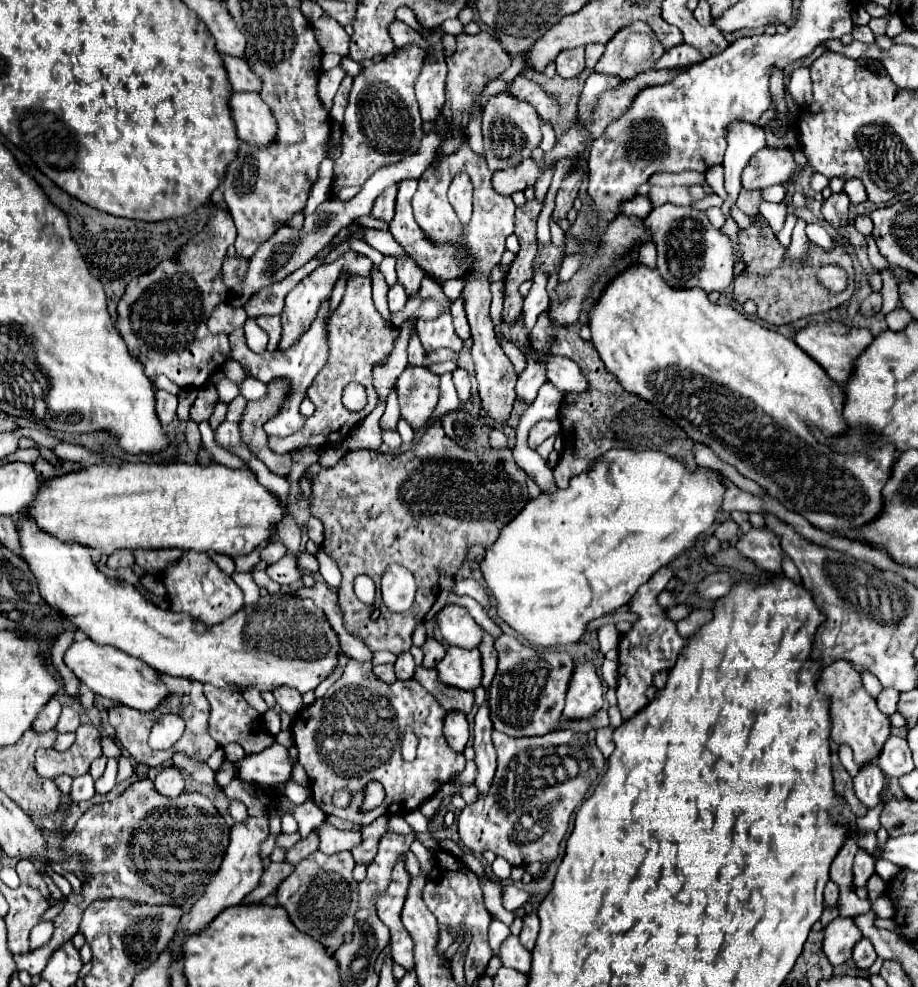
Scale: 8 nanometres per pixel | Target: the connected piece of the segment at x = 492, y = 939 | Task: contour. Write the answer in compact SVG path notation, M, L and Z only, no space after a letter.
M492 916L492 925L488 930L488 941L494 955L498 954L501 943L511 934L509 927L497 925L497 923L498 920Z

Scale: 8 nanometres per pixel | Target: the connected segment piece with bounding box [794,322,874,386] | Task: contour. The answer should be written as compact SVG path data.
M830 322L830 324L812 324L812 326L806 326L804 330L800 330L796 336L794 336L794 342L806 352L810 354L824 370L826 374L838 382L838 384L846 384L852 374L854 374L854 362L856 358L872 344L874 336L870 330L866 328L850 328L850 326L844 326L840 322Z

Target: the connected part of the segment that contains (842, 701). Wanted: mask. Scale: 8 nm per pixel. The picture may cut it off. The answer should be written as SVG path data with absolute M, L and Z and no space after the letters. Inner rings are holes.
M836 660L834 664L822 670L818 690L830 696L832 740L836 744L848 744L854 752L854 762L858 766L866 766L874 762L880 756L892 728L890 728L888 716L878 710L876 700L864 690L860 674L846 660Z

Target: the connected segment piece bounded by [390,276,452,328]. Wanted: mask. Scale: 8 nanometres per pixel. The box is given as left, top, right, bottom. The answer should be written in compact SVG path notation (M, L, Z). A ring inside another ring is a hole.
M422 278L420 290L414 296L408 296L406 306L400 312L390 312L390 324L400 328L404 324L404 318L422 318L422 320L434 320L440 312L450 308L450 300L446 298L444 290L432 280Z

